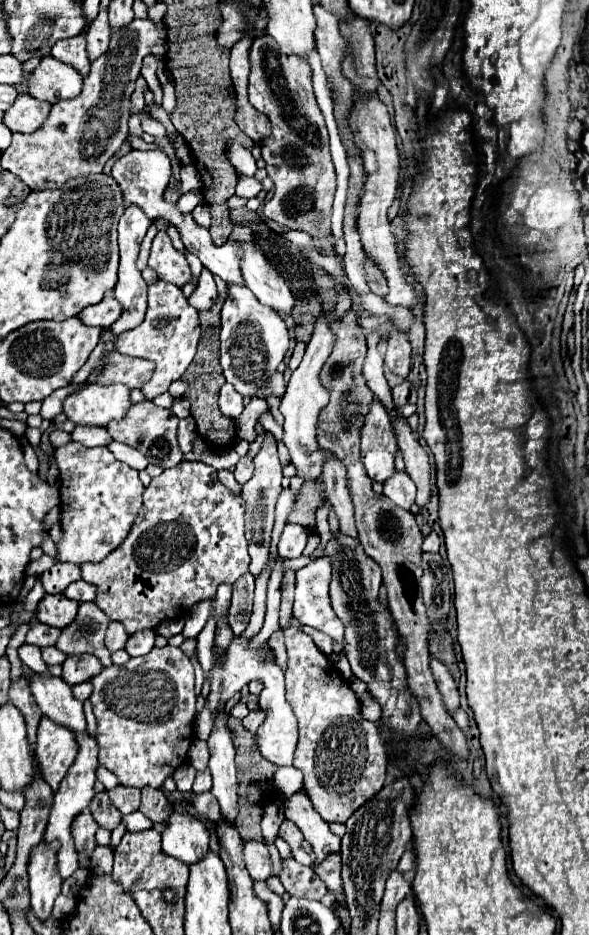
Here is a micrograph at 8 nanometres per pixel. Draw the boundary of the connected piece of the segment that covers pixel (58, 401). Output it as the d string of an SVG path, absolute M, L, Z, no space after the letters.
M86 381L86 383L70 383L70 385L66 385L66 387L54 391L50 397L46 397L46 399L42 401L42 411L40 411L40 415L42 415L44 419L48 419L48 421L54 421L54 417L62 413L62 403L64 403L64 399L66 399L68 395L80 391L84 385L88 385L88 381Z

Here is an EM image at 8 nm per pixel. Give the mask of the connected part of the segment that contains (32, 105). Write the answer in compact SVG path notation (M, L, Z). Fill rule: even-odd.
M28 93L18 95L14 105L4 115L4 125L10 131L34 133L46 121L50 107L52 105L48 101L38 101L38 99L30 97Z

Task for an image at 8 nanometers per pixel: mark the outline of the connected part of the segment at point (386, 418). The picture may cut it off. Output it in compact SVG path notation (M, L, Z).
M374 399L370 403L370 413L366 415L360 433L360 457L370 479L380 483L392 475L394 451L396 437L390 423L390 415L386 413L384 405L378 399Z

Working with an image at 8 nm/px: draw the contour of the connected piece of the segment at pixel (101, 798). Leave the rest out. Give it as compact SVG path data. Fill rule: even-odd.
M102 791L102 793L96 793L92 803L90 803L90 811L96 819L96 823L104 829L114 829L120 821L122 821L122 813L112 805L110 797L108 797L108 791Z

